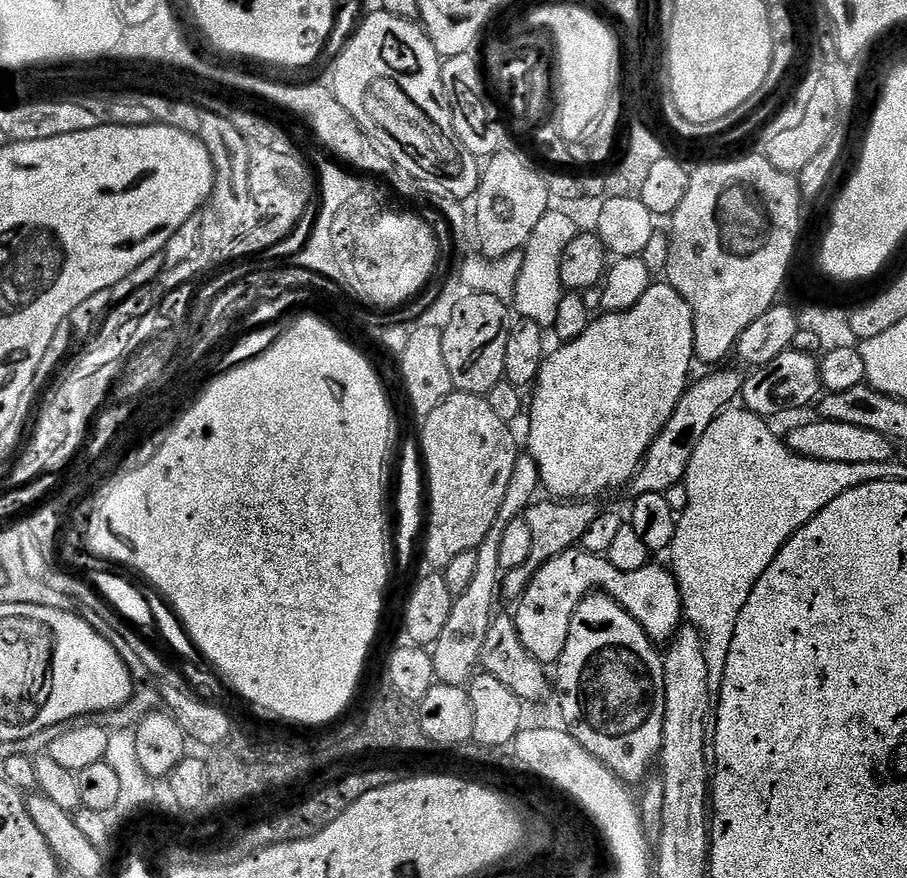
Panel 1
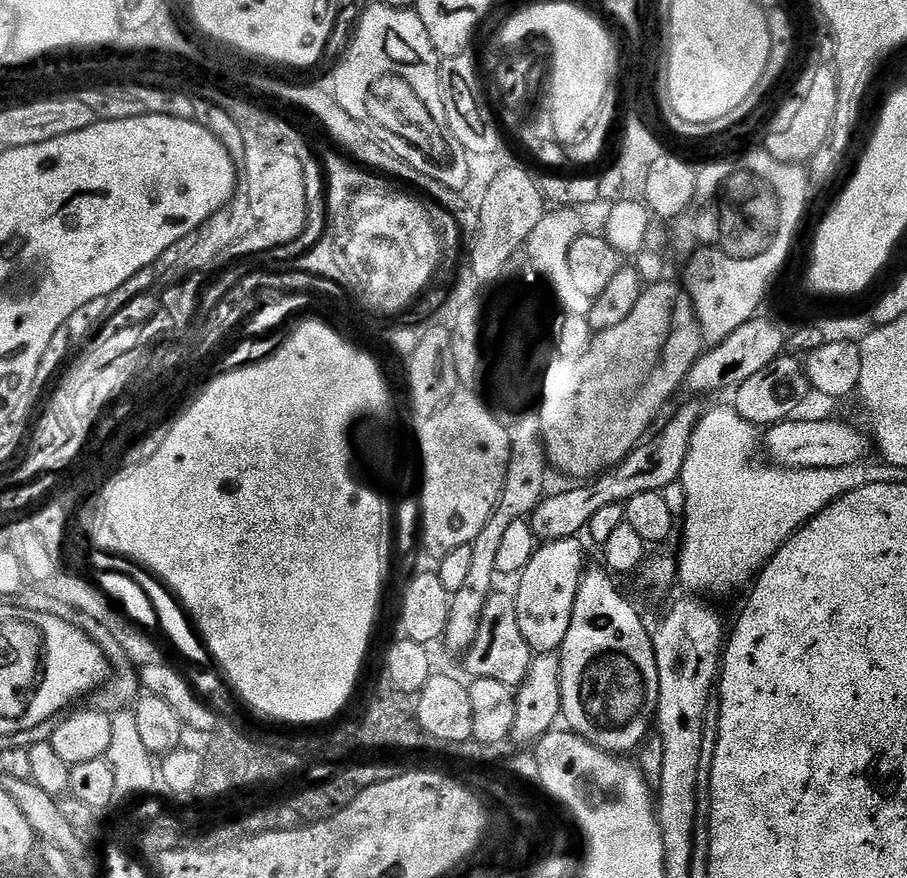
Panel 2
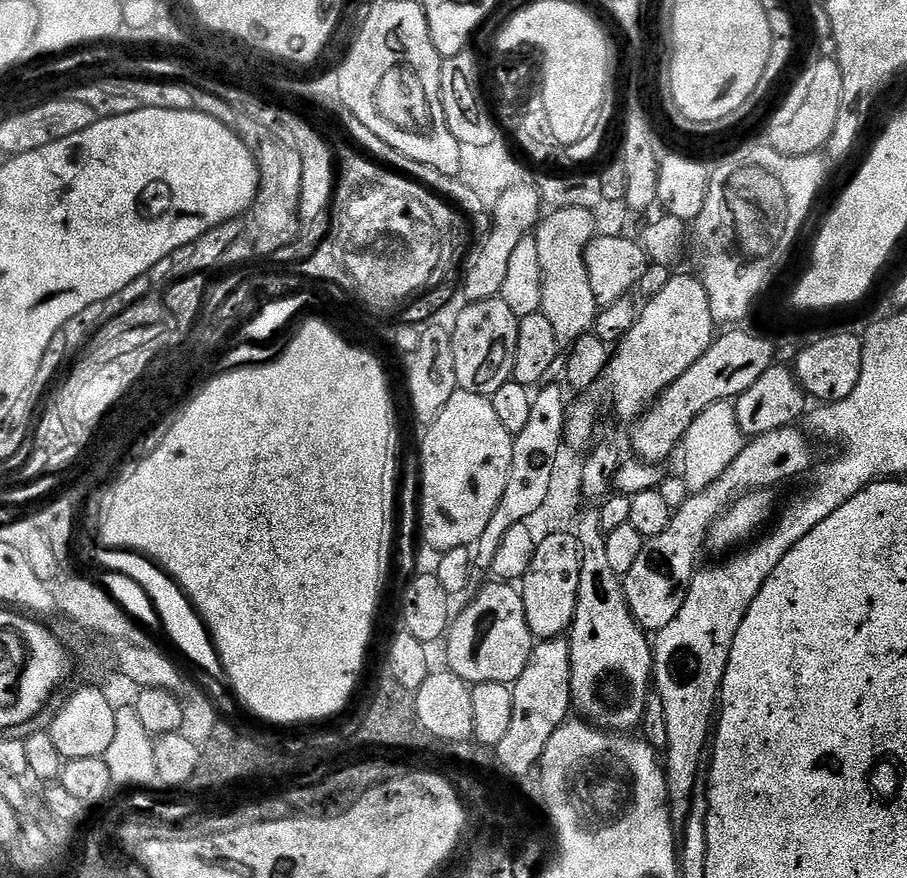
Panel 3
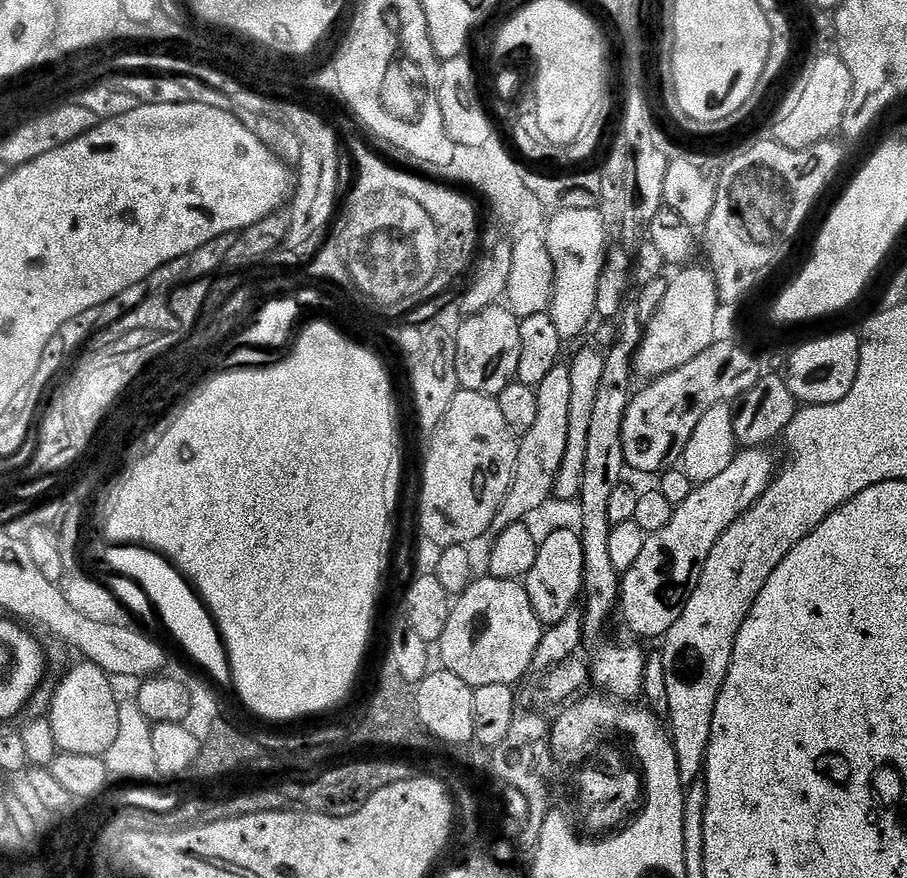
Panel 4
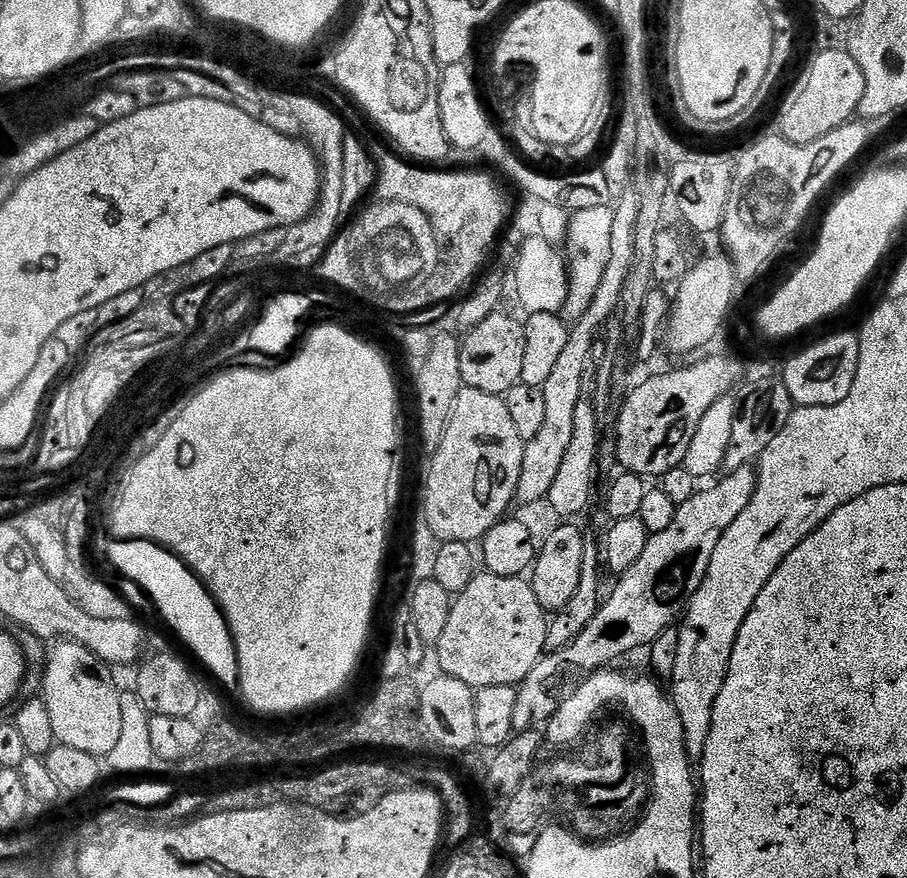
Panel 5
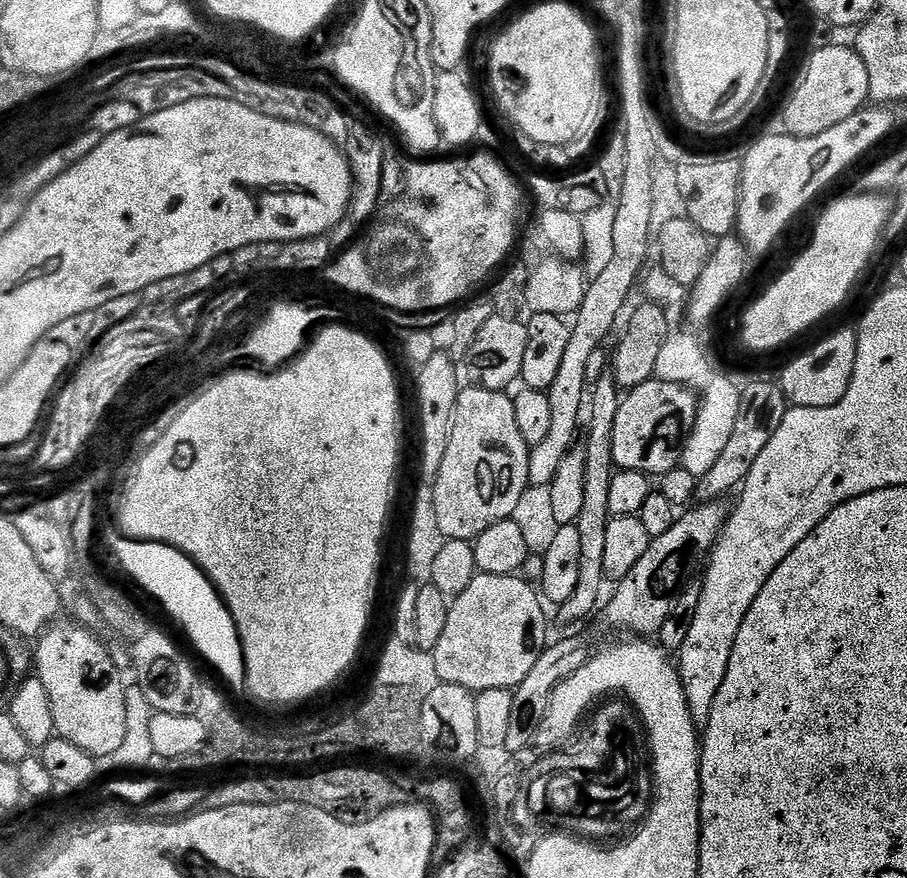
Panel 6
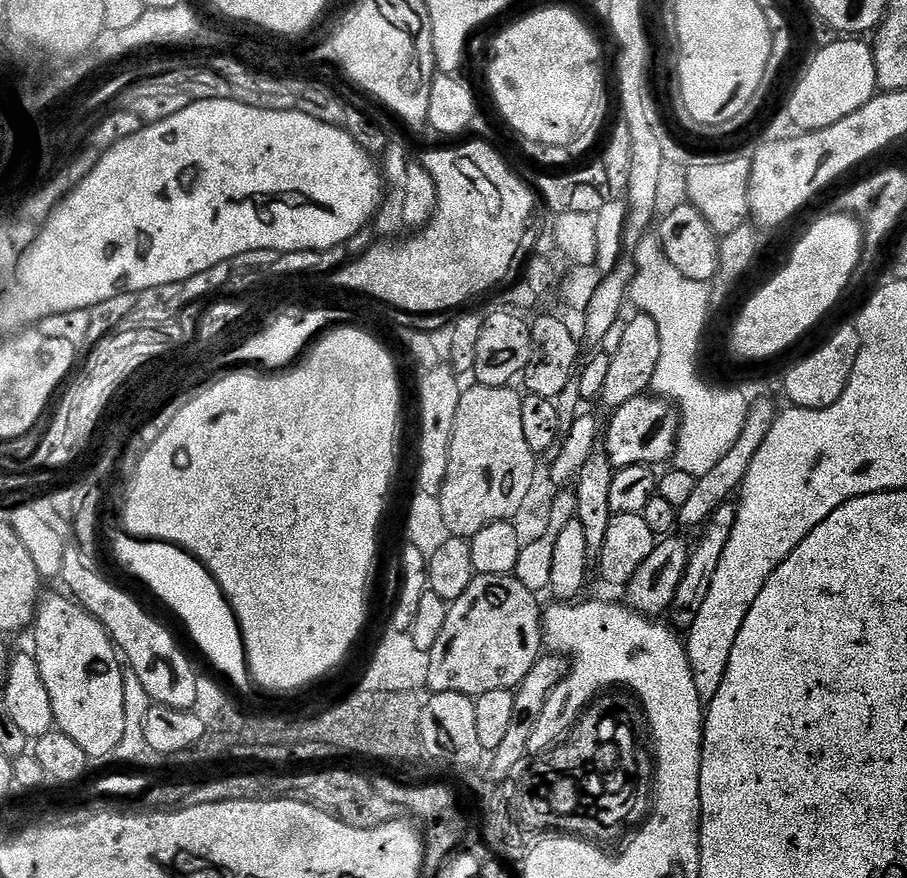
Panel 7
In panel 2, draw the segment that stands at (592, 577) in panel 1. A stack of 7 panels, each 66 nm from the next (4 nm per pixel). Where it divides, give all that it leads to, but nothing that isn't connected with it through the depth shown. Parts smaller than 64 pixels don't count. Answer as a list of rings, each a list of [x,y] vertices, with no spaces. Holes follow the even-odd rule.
[[[579,539],[570,540],[549,540],[537,547],[534,558],[524,567],[518,577],[520,585],[514,589],[516,598],[516,609],[518,610],[518,626],[522,629],[522,638],[532,647],[533,653],[559,653],[564,645],[566,630],[570,630],[570,618],[574,610],[574,602],[578,594],[580,579],[586,569],[584,562],[584,548],[580,545]]]

